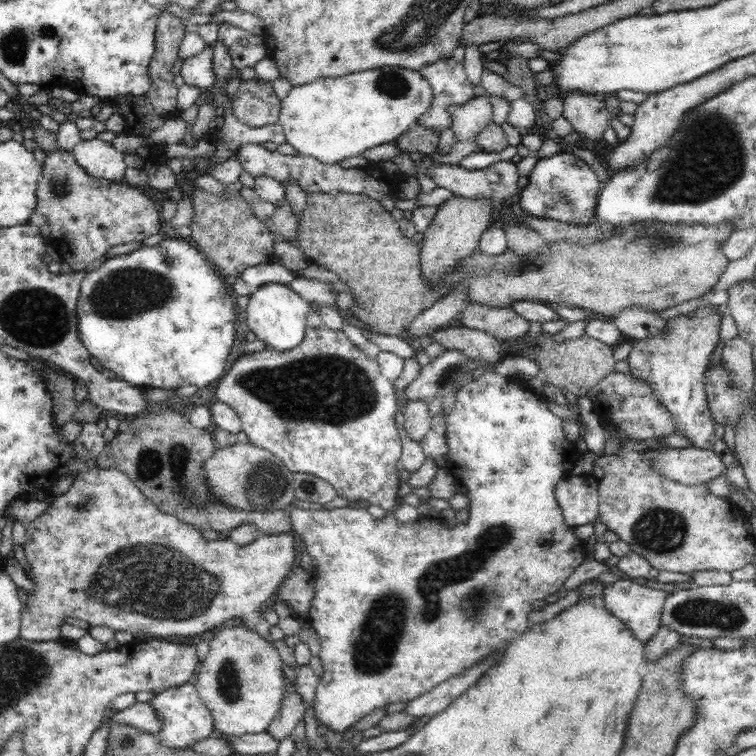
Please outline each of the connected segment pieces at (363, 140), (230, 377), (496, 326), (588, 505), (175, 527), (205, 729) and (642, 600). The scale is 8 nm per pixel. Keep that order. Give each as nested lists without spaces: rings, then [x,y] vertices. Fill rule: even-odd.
[[[376,68],[340,78],[320,78],[294,88],[280,108],[286,142],[304,156],[314,156],[334,166],[352,156],[364,156],[374,146],[386,144],[408,132],[430,110],[432,90],[420,72],[404,68]]]
[[[322,324],[318,328],[306,328],[306,336],[304,336],[302,344],[288,352],[278,352],[268,346],[264,348],[264,352],[248,352],[248,354],[242,352],[242,356],[232,364],[232,368],[218,380],[216,400],[230,404],[238,412],[238,418],[242,420],[242,432],[252,440],[252,446],[258,446],[258,448],[270,452],[272,456],[276,456],[290,472],[320,476],[320,480],[326,480],[328,484],[332,484],[332,488],[336,488],[340,498],[346,498],[352,504],[356,504],[358,500],[366,500],[370,504],[382,506],[386,512],[394,510],[396,500],[398,500],[400,482],[404,480],[404,474],[400,474],[400,470],[396,468],[398,460],[402,458],[402,440],[400,440],[400,434],[396,428],[396,410],[400,408],[400,398],[394,390],[394,382],[382,374],[378,360],[368,358],[366,352],[362,348],[358,348],[356,344],[352,344],[342,330],[330,330]]]
[[[466,302],[462,310],[460,324],[472,330],[482,330],[496,340],[520,340],[528,334],[530,322],[518,316],[510,306],[508,308],[492,308],[474,302]]]
[[[592,474],[564,476],[556,486],[556,500],[564,512],[564,522],[572,528],[596,524],[600,518],[600,482]]]
[[[92,468],[88,472],[82,472],[80,476],[76,476],[76,480],[72,482],[70,490],[62,496],[56,498],[56,502],[52,506],[46,508],[46,512],[36,518],[34,522],[28,524],[26,530],[26,542],[24,542],[24,552],[28,562],[34,568],[34,576],[36,576],[36,596],[30,602],[28,608],[22,606],[22,626],[20,626],[20,634],[24,640],[28,642],[50,642],[50,640],[60,640],[58,636],[58,624],[62,626],[62,620],[68,616],[74,616],[82,622],[88,622],[90,626],[106,626],[114,632],[130,632],[130,638],[134,634],[146,634],[152,636],[152,640],[192,640],[192,638],[200,638],[206,632],[214,630],[214,628],[222,628],[222,626],[234,626],[240,624],[252,632],[256,632],[258,636],[262,636],[268,644],[276,644],[278,640],[272,638],[270,634],[270,624],[264,618],[264,606],[266,602],[274,596],[274,592],[278,590],[278,586],[282,584],[282,580],[290,574],[294,562],[296,562],[296,540],[292,534],[278,534],[278,536],[260,536],[256,542],[240,546],[234,540],[214,540],[214,542],[206,542],[202,536],[202,530],[196,530],[190,524],[180,522],[176,516],[172,514],[164,514],[162,510],[158,510],[156,504],[152,504],[148,498],[144,498],[144,494],[128,480],[128,476],[120,470],[100,470],[100,468]]]
[[[192,684],[174,686],[174,688],[168,688],[162,694],[154,696],[152,708],[156,710],[156,716],[162,722],[162,728],[156,734],[156,738],[158,738],[158,742],[162,742],[166,746],[172,746],[172,748],[178,748],[178,750],[186,750],[192,744],[198,744],[200,740],[206,740],[212,732],[216,732],[214,724],[212,724],[210,710],[204,706],[204,702],[200,702],[198,690]]]
[[[618,578],[612,584],[602,584],[598,580],[586,580],[578,588],[578,594],[580,594],[580,600],[590,600],[592,596],[604,596],[606,612],[616,616],[620,622],[624,622],[628,626],[628,630],[632,630],[632,634],[642,644],[648,644],[648,640],[652,640],[652,634],[656,634],[660,630],[662,606],[664,606],[664,598],[668,596],[664,590],[652,590],[648,586],[640,586],[640,584],[632,582],[630,578]]]

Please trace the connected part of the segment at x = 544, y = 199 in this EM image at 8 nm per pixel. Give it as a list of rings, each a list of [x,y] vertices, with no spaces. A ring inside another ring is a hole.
[[[560,152],[550,158],[538,160],[530,174],[530,184],[518,194],[518,206],[536,218],[550,218],[558,224],[596,224],[596,198],[600,196],[602,184],[584,160],[570,152]]]

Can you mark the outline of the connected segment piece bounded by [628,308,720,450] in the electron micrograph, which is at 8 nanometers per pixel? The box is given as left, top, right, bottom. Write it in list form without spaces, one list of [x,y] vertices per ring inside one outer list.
[[[700,308],[694,316],[676,316],[666,324],[666,330],[648,340],[638,340],[628,356],[628,374],[652,388],[656,400],[668,410],[676,436],[686,438],[690,448],[698,450],[714,450],[718,442],[704,390],[704,374],[718,344],[718,324],[720,314],[716,316],[710,308]]]

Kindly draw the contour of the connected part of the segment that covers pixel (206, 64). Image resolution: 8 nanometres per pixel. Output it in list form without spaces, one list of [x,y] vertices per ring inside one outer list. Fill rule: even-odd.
[[[206,44],[206,48],[202,52],[188,58],[182,66],[180,76],[184,78],[186,86],[196,86],[200,90],[202,88],[208,88],[208,90],[220,88],[218,78],[214,74],[214,50],[212,50],[212,46]]]

